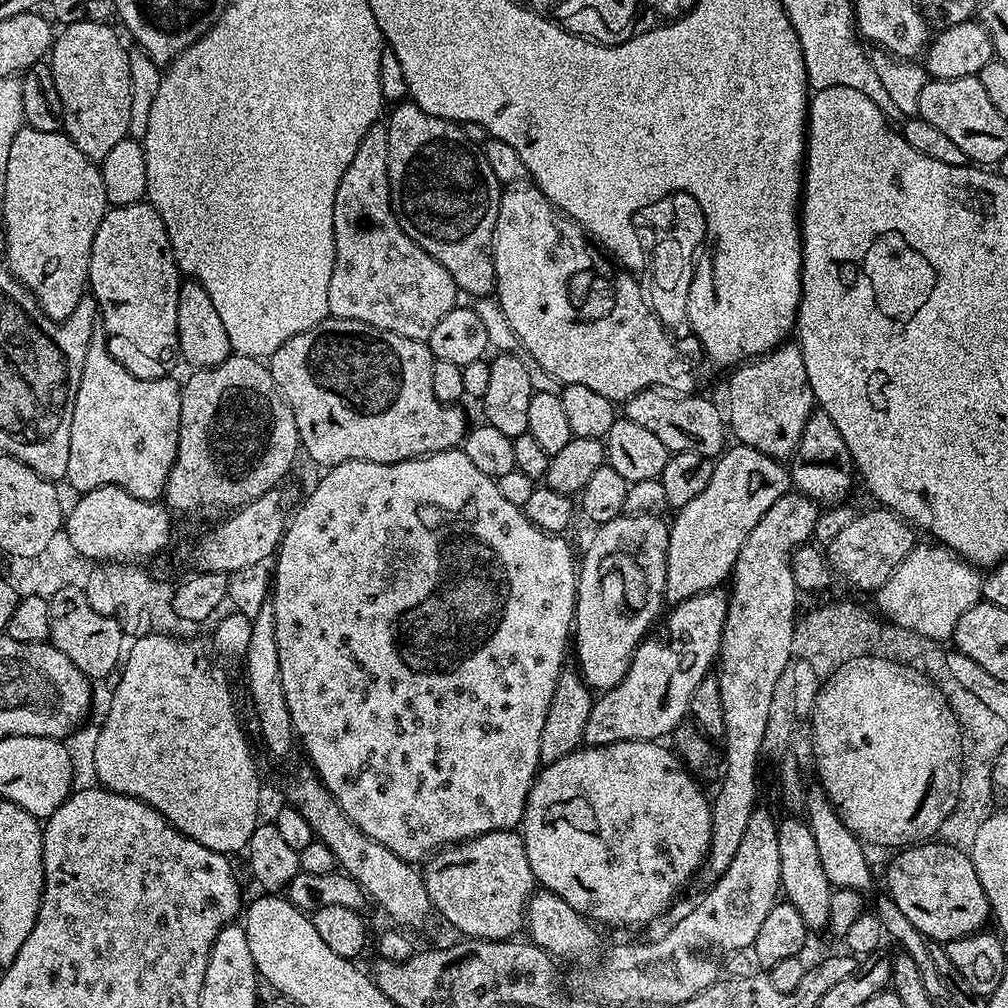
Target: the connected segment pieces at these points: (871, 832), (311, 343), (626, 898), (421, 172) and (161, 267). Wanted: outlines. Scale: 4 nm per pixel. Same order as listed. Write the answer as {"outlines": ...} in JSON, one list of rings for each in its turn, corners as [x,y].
{"outlines":[[[[853,660],[850,664],[843,665],[840,676],[828,684],[828,688],[820,688],[820,693],[813,706],[810,719],[812,719],[812,756],[816,760],[816,772],[818,783],[824,789],[828,800],[836,808],[838,818],[853,832],[865,845],[881,844],[891,850],[903,850],[909,846],[915,846],[931,841],[940,831],[940,827],[946,821],[955,804],[959,800],[959,779],[962,778],[962,746],[959,742],[958,722],[947,705],[947,700],[942,696],[941,690],[932,688],[928,680],[920,680],[916,672],[908,672],[908,668],[895,669],[894,666],[886,666],[884,660]]],[[[329,318],[323,320],[318,326],[306,330],[302,334],[294,334],[267,361],[270,374],[278,386],[278,390],[284,396],[285,402],[290,406],[294,414],[294,422],[298,426],[298,434],[303,451],[316,464],[321,464],[321,469],[333,468],[336,464],[361,460],[362,462],[382,462],[393,464],[394,462],[406,462],[407,460],[419,460],[435,452],[444,452],[448,448],[455,448],[463,441],[466,435],[464,428],[464,416],[456,406],[449,406],[435,397],[434,387],[431,381],[432,365],[434,357],[427,343],[414,338],[402,338],[402,334],[387,332],[381,328],[371,328],[366,322],[357,320],[338,320]]],[[[650,740],[618,742],[601,748],[584,746],[566,754],[566,758],[558,758],[558,762],[543,765],[528,791],[528,800],[524,804],[522,835],[526,858],[530,862],[530,870],[534,874],[536,884],[562,898],[562,902],[566,902],[578,914],[597,925],[613,924],[616,928],[636,928],[639,924],[648,924],[651,920],[658,919],[671,906],[676,892],[683,890],[684,883],[695,872],[697,875],[701,871],[708,849],[712,846],[712,809],[709,797],[704,797],[703,790],[696,785],[697,777],[680,761],[683,759],[671,747],[668,749],[663,748],[664,746],[663,743]]],[[[405,102],[395,105],[391,109],[392,112],[386,116],[388,126],[388,181],[390,182],[390,190],[392,191],[392,209],[398,218],[398,226],[402,226],[402,230],[406,230],[406,234],[414,242],[418,242],[418,246],[422,246],[422,250],[426,250],[426,254],[430,254],[430,258],[434,258],[434,262],[438,262],[450,274],[450,278],[454,278],[457,289],[461,293],[469,292],[472,296],[488,296],[493,295],[496,286],[496,275],[494,274],[494,258],[492,257],[492,239],[494,238],[494,226],[498,218],[498,206],[500,205],[500,193],[502,186],[498,182],[498,178],[494,178],[494,170],[490,170],[490,162],[486,162],[483,155],[474,145],[468,141],[468,136],[461,125],[451,121],[438,118],[434,114],[426,114],[418,105]]],[[[141,202],[139,204],[127,204],[126,206],[112,206],[105,212],[102,222],[98,222],[98,234],[94,234],[94,246],[90,246],[90,266],[88,267],[88,288],[93,300],[96,301],[99,319],[109,333],[121,336],[122,339],[133,344],[148,360],[168,362],[177,359],[180,351],[178,342],[178,290],[182,283],[182,273],[176,266],[176,259],[170,246],[170,238],[158,210],[154,210],[151,204]]]]}

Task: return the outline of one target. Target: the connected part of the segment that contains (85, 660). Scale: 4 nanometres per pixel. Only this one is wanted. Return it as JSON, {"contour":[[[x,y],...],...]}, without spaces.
{"contour":[[[67,586],[67,588],[59,590],[58,593],[47,599],[50,606],[50,634],[48,640],[55,648],[62,650],[62,654],[66,654],[66,658],[70,658],[70,662],[74,662],[74,666],[78,666],[84,676],[87,676],[93,682],[99,682],[103,676],[110,675],[112,671],[115,673],[121,667],[122,657],[126,652],[126,637],[123,630],[120,629],[115,615],[108,613],[107,616],[106,613],[99,612],[88,601],[88,594],[83,588]]]}

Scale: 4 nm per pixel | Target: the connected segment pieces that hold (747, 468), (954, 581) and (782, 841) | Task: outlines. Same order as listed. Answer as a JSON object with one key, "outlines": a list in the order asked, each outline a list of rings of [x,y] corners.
{"outlines":[[[[745,444],[733,445],[713,463],[710,486],[698,498],[686,502],[670,520],[665,601],[679,602],[699,592],[719,589],[720,583],[731,577],[742,542],[750,538],[750,530],[758,526],[758,518],[790,491],[790,472],[781,461]]],[[[927,543],[913,545],[910,554],[895,568],[895,573],[877,589],[874,599],[887,617],[884,618],[901,631],[908,630],[913,635],[944,642],[951,639],[962,614],[981,601],[983,575],[951,549]]],[[[803,819],[779,821],[778,858],[780,859],[780,886],[782,896],[787,903],[802,914],[802,922],[809,930],[823,929],[828,922],[830,898],[834,891],[822,870],[822,858],[818,855],[818,846],[814,846],[814,834]]]]}

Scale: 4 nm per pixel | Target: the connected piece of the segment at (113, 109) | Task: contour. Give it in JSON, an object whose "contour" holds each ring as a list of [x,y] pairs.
{"contour":[[[99,20],[63,25],[55,33],[50,53],[54,86],[58,86],[58,98],[62,98],[62,131],[93,162],[104,160],[118,142],[129,139],[129,49],[120,41],[121,33],[110,25]]]}

